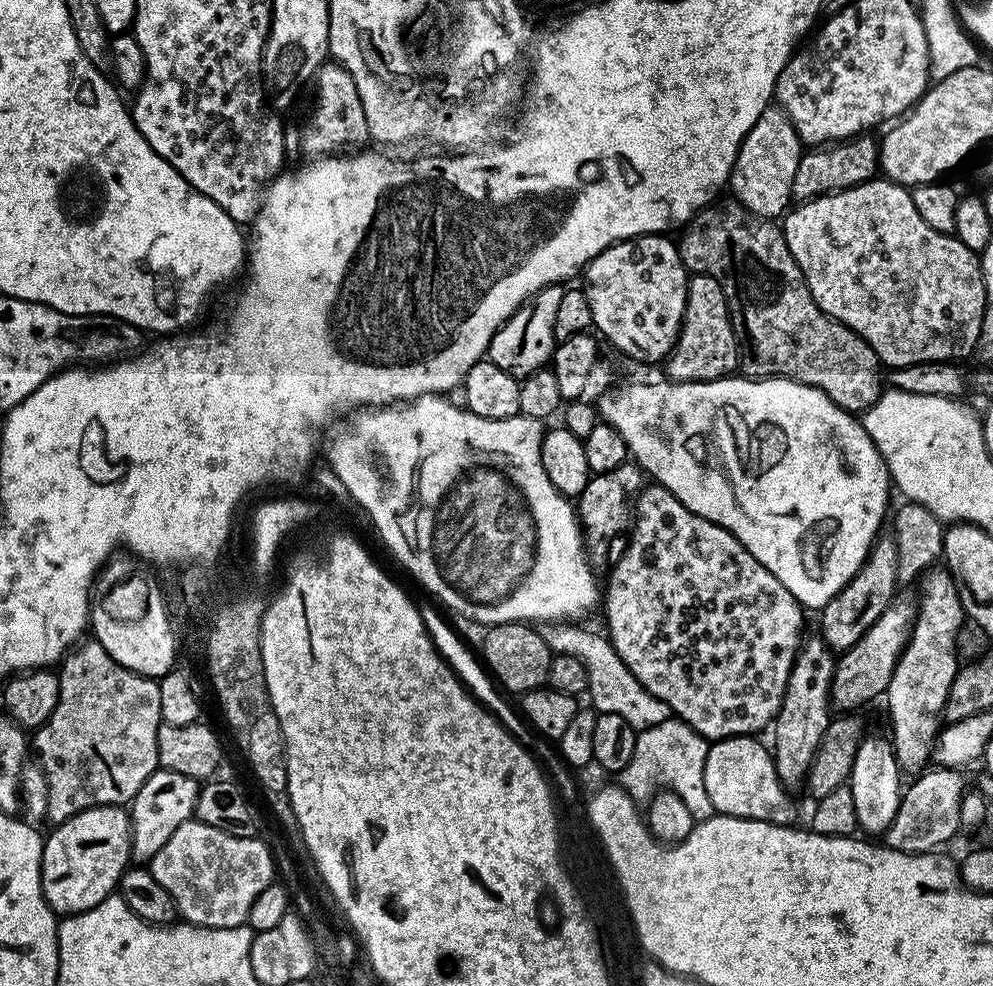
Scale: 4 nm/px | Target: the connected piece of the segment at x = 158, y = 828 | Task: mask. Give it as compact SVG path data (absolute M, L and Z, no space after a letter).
M160 768L138 790L130 805L130 823L132 826L131 859L136 862L150 862L166 842L170 842L170 834L178 830L187 820L193 819L196 810L196 799L201 785L186 774L178 774L174 770Z

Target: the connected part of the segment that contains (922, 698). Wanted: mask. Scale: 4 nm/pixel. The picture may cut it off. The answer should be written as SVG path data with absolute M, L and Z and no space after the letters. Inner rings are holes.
M936 566L925 571L919 586L916 621L912 624L912 633L908 635L908 644L900 655L898 666L894 666L894 674L886 693L888 720L892 723L892 749L901 773L904 774L920 774L929 767L936 738L942 727L944 703L948 700L958 671L956 635L960 632L960 626L966 622L960 595L956 593L956 584L952 575L943 567Z

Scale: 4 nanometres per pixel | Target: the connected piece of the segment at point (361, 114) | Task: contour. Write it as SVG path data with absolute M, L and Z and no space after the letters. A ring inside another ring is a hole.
M325 62L316 69L316 109L312 112L312 121L304 132L304 141L300 148L305 157L319 158L343 153L369 143L369 124L366 122L366 110L362 110L362 98L358 94L358 86L354 86L354 78L343 64Z

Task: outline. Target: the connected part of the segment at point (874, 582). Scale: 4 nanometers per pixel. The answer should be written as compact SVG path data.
M881 535L872 545L872 553L868 555L866 562L819 613L819 635L833 653L842 654L847 648L854 646L854 642L858 642L858 638L862 638L862 634L866 634L866 630L870 630L870 626L874 626L877 618L888 609L898 592L897 574L898 546L891 535Z

